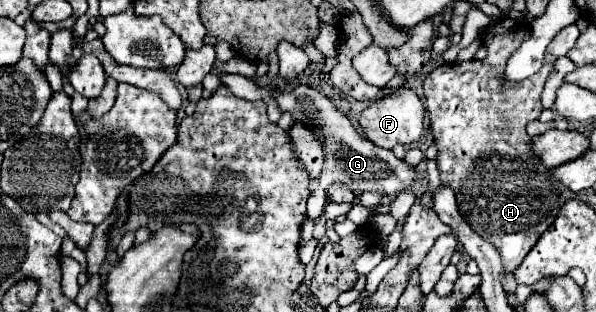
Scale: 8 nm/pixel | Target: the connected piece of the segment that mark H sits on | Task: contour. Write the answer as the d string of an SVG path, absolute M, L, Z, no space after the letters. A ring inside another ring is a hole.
M521 19L497 21L483 31L481 39L487 47L487 57L483 61L471 59L461 65L441 65L427 75L423 91L427 99L431 131L439 149L437 167L441 183L455 189L459 211L471 225L471 229L497 247L503 261L503 271L515 273L517 265L521 265L527 253L533 249L533 241L537 241L541 237L541 231L551 225L553 201L559 201L559 197L563 197L563 185L557 179L551 179L549 169L541 165L535 155L531 155L531 137L525 131L525 125L537 119L543 111L541 91L549 73L555 69L555 59L549 57L543 63L541 71L537 71L537 75L531 75L529 79L509 81L503 73L505 63L509 61L509 55L513 55L513 51L517 51L517 47L525 39L529 39L529 23Z

